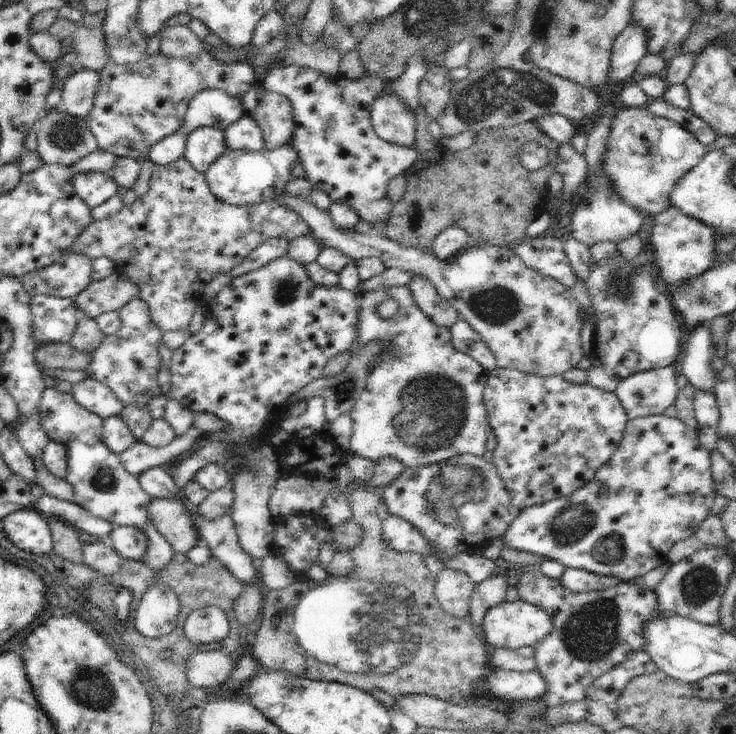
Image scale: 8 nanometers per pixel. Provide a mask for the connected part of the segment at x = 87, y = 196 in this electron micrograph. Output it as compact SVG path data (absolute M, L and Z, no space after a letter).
M81 172L74 175L72 186L90 210L106 202L119 191L118 183L106 173Z

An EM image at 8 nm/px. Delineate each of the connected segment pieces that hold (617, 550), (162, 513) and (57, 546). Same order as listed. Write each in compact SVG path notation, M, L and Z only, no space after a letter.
M650 415L629 419L626 423L622 440L617 444L614 454L604 466L601 466L595 476L590 479L581 489L573 492L566 498L556 498L547 503L531 506L523 510L510 524L508 530L503 534L503 546L519 551L538 553L547 559L554 559L567 567L586 569L601 575L610 575L619 578L622 582L637 582L638 578L646 575L652 569L663 565L666 562L668 551L677 543L686 540L691 534L696 532L700 523L711 513L710 508L716 498L715 483L710 471L710 454L697 438L698 430L688 428L676 417L666 417L665 415Z
M151 499L146 510L175 553L186 555L190 548L201 543L183 499Z
M49 518L49 527L53 538L53 553L74 564L84 563L83 545L77 537L78 531L73 526L56 518Z

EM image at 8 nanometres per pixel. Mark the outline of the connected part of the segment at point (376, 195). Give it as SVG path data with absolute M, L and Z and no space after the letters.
M292 65L287 67L274 67L268 73L268 76L263 80L263 86L266 91L279 92L281 95L287 96L291 100L291 105L293 108L293 119L296 123L295 131L293 138L290 140L291 145L296 149L298 153L299 160L301 162L306 176L305 179L315 187L316 190L326 193L332 203L344 202L354 209L354 212L357 212L359 220L364 220L368 224L380 225L381 223L386 223L390 218L390 213L392 212L393 206L395 205L392 202L392 199L387 195L388 183L389 180L392 180L393 176L409 173L409 168L414 164L416 157L420 154L419 151L415 149L415 144L412 147L399 147L390 143L387 143L385 140L382 140L374 130L373 124L370 120L371 110L373 109L373 102L378 98L379 94L383 90L386 82L382 80L379 76L365 74L363 79L360 80L351 80L347 79L343 75L338 77L327 77L325 74L320 74L316 70L309 68L302 68L298 65Z

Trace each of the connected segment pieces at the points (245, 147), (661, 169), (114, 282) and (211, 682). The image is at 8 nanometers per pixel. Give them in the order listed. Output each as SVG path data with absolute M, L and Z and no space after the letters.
M243 114L224 132L228 150L259 151L265 148L263 130L254 116Z
M626 107L613 118L603 158L603 174L609 179L620 200L653 219L670 205L670 195L677 182L690 172L707 153L705 146L677 122L650 113L647 107Z
M115 270L110 276L92 281L75 299L81 315L93 318L104 313L120 310L128 301L138 297L138 287L122 272Z
M213 647L196 651L187 662L187 679L198 688L214 688L229 679L235 667L233 656Z

